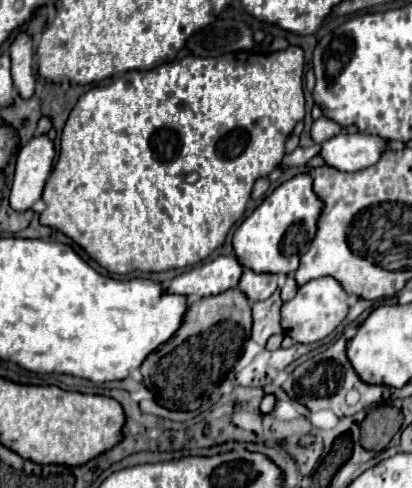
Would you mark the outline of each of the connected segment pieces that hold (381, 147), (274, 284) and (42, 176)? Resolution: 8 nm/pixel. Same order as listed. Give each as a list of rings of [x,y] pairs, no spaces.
[[[366,132],[338,134],[322,144],[320,156],[328,166],[344,172],[356,172],[376,164],[382,152],[388,150],[388,140]]]
[[[246,268],[238,286],[248,296],[250,302],[266,300],[278,288],[278,274],[258,274],[258,272]]]
[[[42,134],[34,136],[16,158],[14,182],[10,190],[10,206],[18,212],[30,210],[36,200],[42,198],[44,184],[52,172],[54,144]]]

